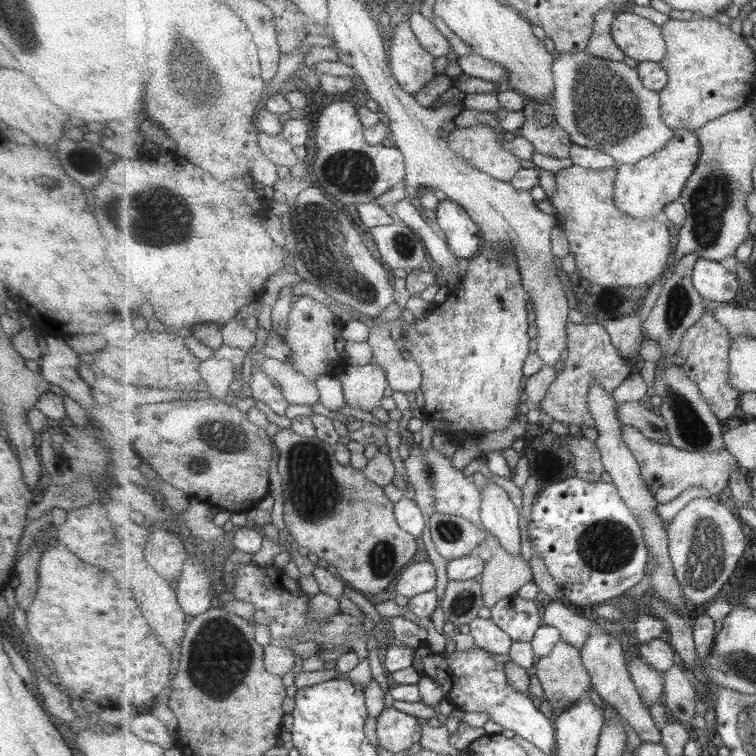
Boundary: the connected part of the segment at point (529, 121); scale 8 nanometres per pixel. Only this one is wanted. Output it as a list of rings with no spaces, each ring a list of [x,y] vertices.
[[[529,99],[523,111],[525,124],[519,134],[535,145],[535,152],[555,159],[569,159],[574,142],[557,122],[554,105]]]

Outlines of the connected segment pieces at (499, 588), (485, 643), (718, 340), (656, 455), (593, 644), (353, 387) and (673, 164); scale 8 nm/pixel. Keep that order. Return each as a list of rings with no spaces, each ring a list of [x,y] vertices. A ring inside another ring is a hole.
[[[503,547],[497,548],[493,554],[493,558],[487,561],[485,570],[482,574],[482,589],[483,599],[485,599],[485,605],[489,609],[493,610],[493,607],[497,606],[499,601],[520,592],[521,586],[534,580],[533,567],[530,561],[525,560],[521,553],[513,555]]]
[[[477,617],[467,625],[466,630],[473,636],[475,645],[489,653],[507,656],[514,644],[511,635],[497,626],[492,618]]]
[[[711,302],[705,304],[701,320],[693,325],[683,337],[678,356],[686,361],[680,367],[682,372],[700,389],[701,395],[709,402],[712,412],[720,420],[731,419],[740,408],[742,393],[730,384],[731,355],[733,336],[725,325],[715,319]]]
[[[623,423],[619,424],[621,424],[621,436],[623,436],[625,446],[632,449],[632,453],[636,456],[641,472],[643,472],[644,480],[649,486],[650,492],[656,497],[658,504],[667,504],[677,499],[677,496],[680,496],[683,492],[687,492],[689,488],[696,488],[697,486],[709,490],[714,498],[730,486],[731,472],[737,470],[740,466],[739,461],[733,456],[733,453],[729,452],[729,449],[713,452],[689,452],[673,445],[661,444],[661,442],[651,440],[633,426],[624,425]]]
[[[593,626],[589,641],[582,648],[584,668],[589,671],[591,680],[593,680],[593,687],[600,695],[600,698],[611,704],[617,710],[617,714],[629,722],[633,736],[641,743],[659,744],[662,740],[662,729],[657,728],[651,712],[645,707],[643,699],[641,699],[641,693],[637,690],[635,681],[632,679],[628,664],[625,664],[626,653],[628,652],[623,650],[623,646],[621,646],[621,642],[617,638],[613,638],[602,627],[595,628]]]
[[[377,365],[349,366],[339,379],[344,387],[346,405],[371,413],[380,406],[385,390],[390,388],[388,374]]]
[[[675,130],[673,139],[663,151],[644,158],[634,165],[618,165],[618,176],[614,185],[615,205],[627,215],[633,215],[637,219],[663,218],[665,207],[682,198],[685,185],[695,172],[701,154],[702,145],[697,137],[697,131]]]

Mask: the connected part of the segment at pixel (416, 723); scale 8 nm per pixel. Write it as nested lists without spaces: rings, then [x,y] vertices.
[[[389,707],[377,718],[376,734],[379,745],[394,754],[421,742],[423,730],[420,719]]]

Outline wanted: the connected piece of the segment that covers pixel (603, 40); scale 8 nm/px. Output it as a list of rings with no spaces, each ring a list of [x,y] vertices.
[[[601,10],[595,17],[595,28],[593,28],[593,36],[589,42],[589,54],[605,60],[613,60],[623,62],[626,54],[619,48],[613,39],[611,26],[617,16],[617,12],[613,10]]]

